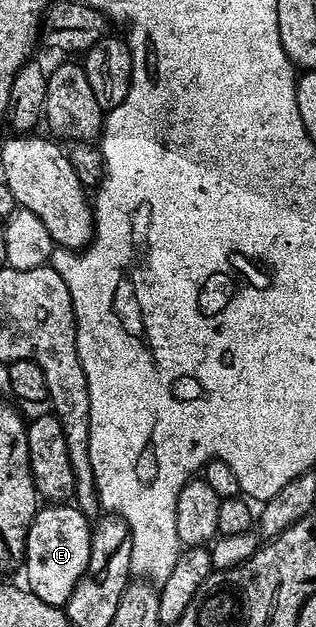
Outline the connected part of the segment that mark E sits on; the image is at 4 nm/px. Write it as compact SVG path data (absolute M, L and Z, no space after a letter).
M49 502L38 507L35 518L27 530L27 542L25 543L25 558L23 569L25 568L25 580L30 592L35 594L35 598L43 598L51 606L61 608L71 598L71 590L83 578L87 570L87 562L91 558L91 538L93 529L90 517L81 513L81 509L69 502Z

